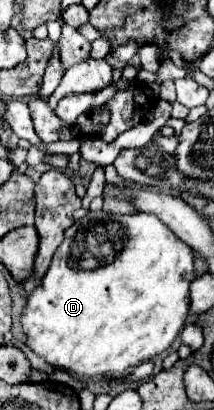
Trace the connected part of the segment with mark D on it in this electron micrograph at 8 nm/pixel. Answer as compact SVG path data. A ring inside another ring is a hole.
M89 211L83 219L75 221L69 229L65 229L65 239L59 245L59 249L55 251L53 263L49 267L49 271L45 273L45 277L41 279L41 283L31 291L23 317L21 317L21 325L29 337L29 347L43 357L49 365L53 367L63 367L69 369L71 373L79 375L79 377L91 377L91 375L105 375L105 373L123 373L129 367L135 367L143 361L149 361L151 357L163 353L165 349L171 347L171 343L175 341L175 337L179 335L179 331L185 325L185 319L189 315L189 285L195 279L195 269L193 269L193 249L181 241L179 237L175 237L175 233L163 225L163 221L159 221L159 217L155 217L153 213L129 213L129 215L115 215L115 213L107 213L107 211Z

